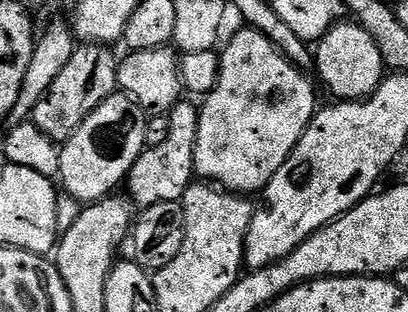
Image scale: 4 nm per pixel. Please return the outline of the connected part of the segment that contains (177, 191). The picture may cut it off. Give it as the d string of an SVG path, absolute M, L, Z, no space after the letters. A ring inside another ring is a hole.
M181 101L172 108L167 119L168 139L162 140L157 147L149 146L140 156L140 162L132 166L132 172L127 177L127 187L129 186L127 194L134 200L135 206L140 209L157 202L158 197L167 196L172 201L183 200L186 189L194 181L194 149L200 120L197 104ZM152 167L160 168L152 171Z

